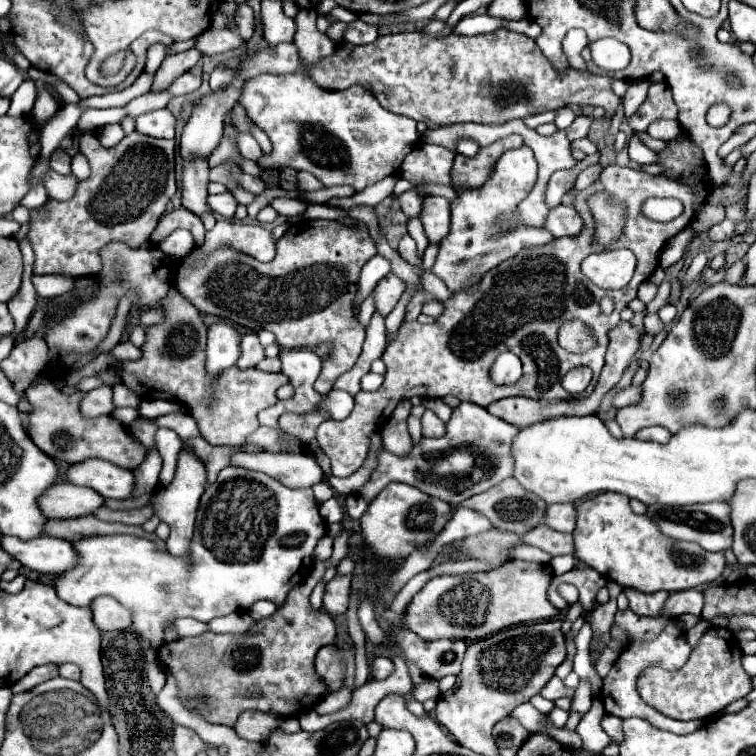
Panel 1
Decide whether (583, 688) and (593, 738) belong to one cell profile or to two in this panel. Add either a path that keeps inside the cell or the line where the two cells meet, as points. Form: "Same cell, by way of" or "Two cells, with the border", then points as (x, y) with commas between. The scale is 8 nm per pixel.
Two cells, with the border (583, 716), (589, 712), (594, 697)

